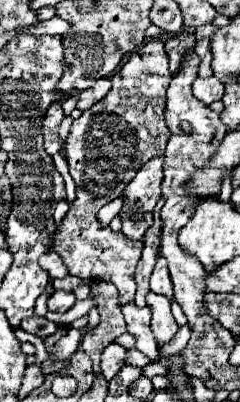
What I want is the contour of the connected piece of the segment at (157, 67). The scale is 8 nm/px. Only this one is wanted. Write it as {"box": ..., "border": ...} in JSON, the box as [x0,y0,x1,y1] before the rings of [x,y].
{"box":[55,38,171,304],"border":[[[153,38],[143,44],[131,58],[111,76],[113,88],[107,96],[73,120],[65,158],[69,172],[77,184],[77,198],[69,208],[61,228],[55,232],[55,252],[69,266],[69,272],[79,278],[105,278],[119,290],[119,304],[127,304],[135,296],[135,268],[141,258],[141,240],[133,242],[125,234],[115,234],[111,228],[101,228],[97,212],[103,204],[121,196],[123,188],[139,172],[139,168],[165,152],[171,136],[163,110],[165,90],[171,82],[169,58],[163,40]]]}

